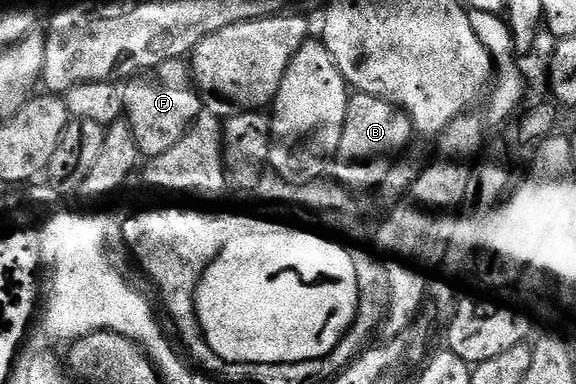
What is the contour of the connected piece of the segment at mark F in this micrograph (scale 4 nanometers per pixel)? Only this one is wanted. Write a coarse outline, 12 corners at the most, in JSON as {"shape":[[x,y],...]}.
{"shape":[[189,63],[123,87],[136,149],[154,159],[202,113]]}

